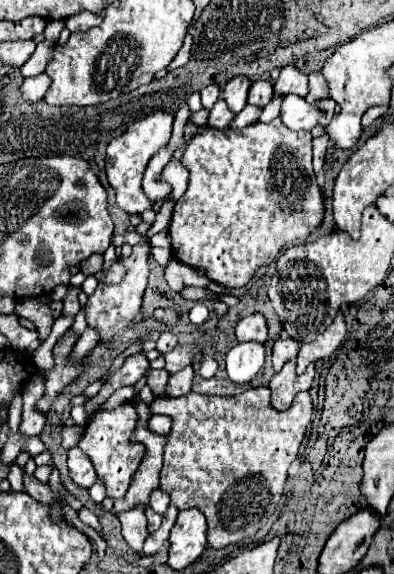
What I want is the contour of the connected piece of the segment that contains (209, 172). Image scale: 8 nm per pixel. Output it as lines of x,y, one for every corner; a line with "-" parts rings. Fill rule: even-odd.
276,118
270,124
262,124
262,122
254,122
242,130
216,130
216,128
208,128
200,134
196,134
184,156
182,156
182,164
190,170
190,178
188,178
188,190
184,192
184,196
174,204
174,214
172,214
172,222
170,222
170,236
172,236
172,254
176,260
180,260
182,264
202,270
212,282
224,286
226,290
230,288
242,288
250,282
250,278
254,276
254,272
260,266
268,266
284,246
292,244
292,242
300,242
306,240
322,222
324,218
324,194
320,192
318,184
316,184
316,174
312,170
312,136
310,132
292,132
290,128
282,126
282,120

